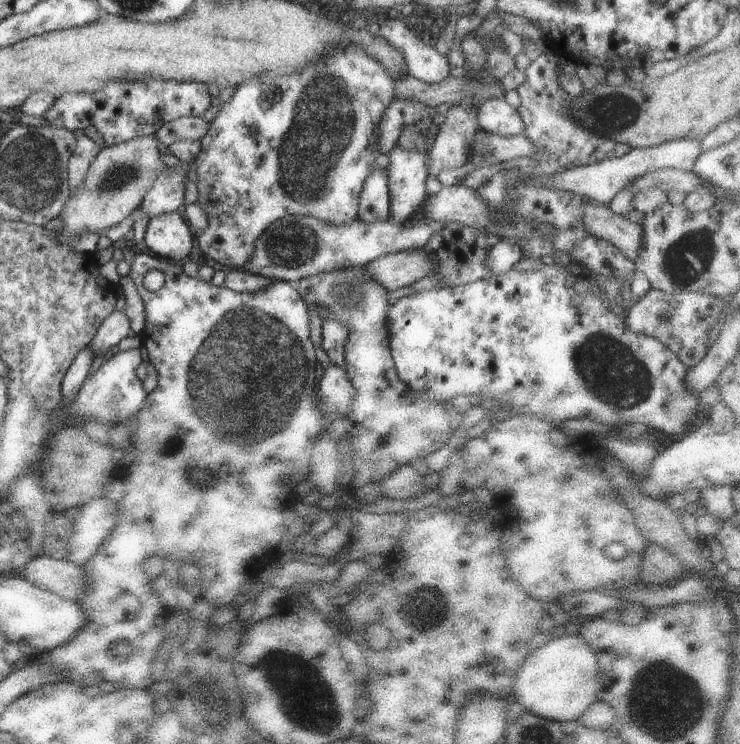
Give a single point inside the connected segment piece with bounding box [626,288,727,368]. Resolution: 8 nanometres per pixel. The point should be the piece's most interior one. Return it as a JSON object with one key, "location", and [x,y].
{"location":[681,321]}

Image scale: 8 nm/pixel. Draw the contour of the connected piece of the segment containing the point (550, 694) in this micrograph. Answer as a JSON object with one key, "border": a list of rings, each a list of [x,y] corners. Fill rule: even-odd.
{"border":[[[579,634],[562,635],[553,637],[552,640],[543,643],[536,643],[532,654],[526,656],[524,662],[516,670],[514,678],[514,694],[520,700],[518,702],[526,712],[536,714],[540,718],[552,720],[552,722],[564,723],[566,721],[575,721],[590,704],[598,701],[598,693],[601,691],[600,666],[598,665],[598,656],[593,651],[588,642]]]}

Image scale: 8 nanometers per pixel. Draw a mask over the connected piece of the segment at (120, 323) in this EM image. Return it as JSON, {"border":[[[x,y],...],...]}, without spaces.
{"border":[[[125,310],[114,311],[108,316],[100,326],[96,336],[88,346],[92,348],[94,356],[98,356],[101,352],[107,352],[110,348],[114,348],[126,336],[130,330],[130,318],[126,316]]]}

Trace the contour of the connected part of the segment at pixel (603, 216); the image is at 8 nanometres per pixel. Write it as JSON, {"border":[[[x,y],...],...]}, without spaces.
{"border":[[[592,199],[582,208],[582,220],[589,235],[609,241],[632,262],[638,260],[644,238],[644,228],[640,224],[614,214],[607,205],[598,204]]]}

